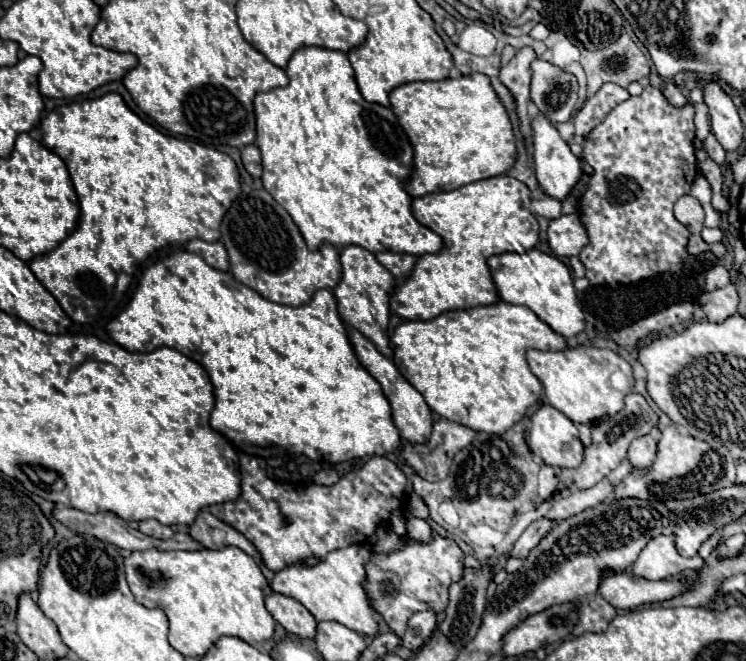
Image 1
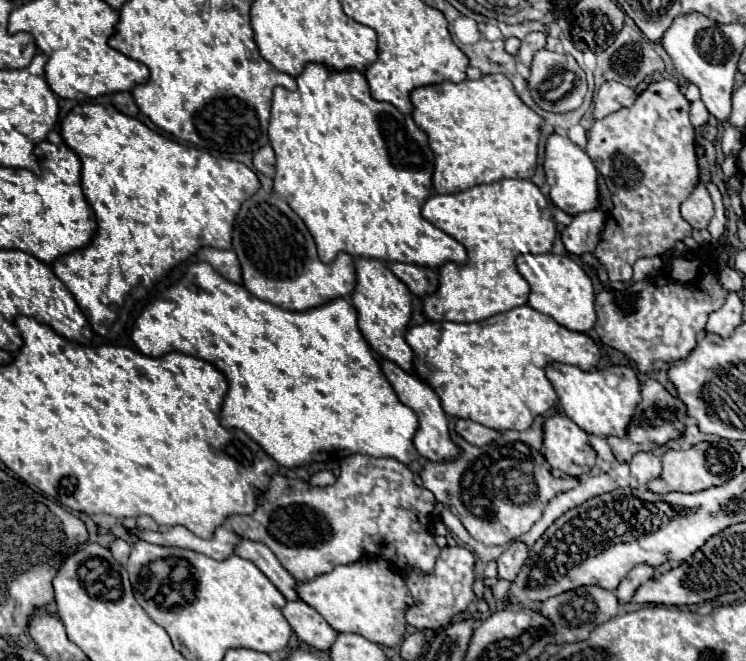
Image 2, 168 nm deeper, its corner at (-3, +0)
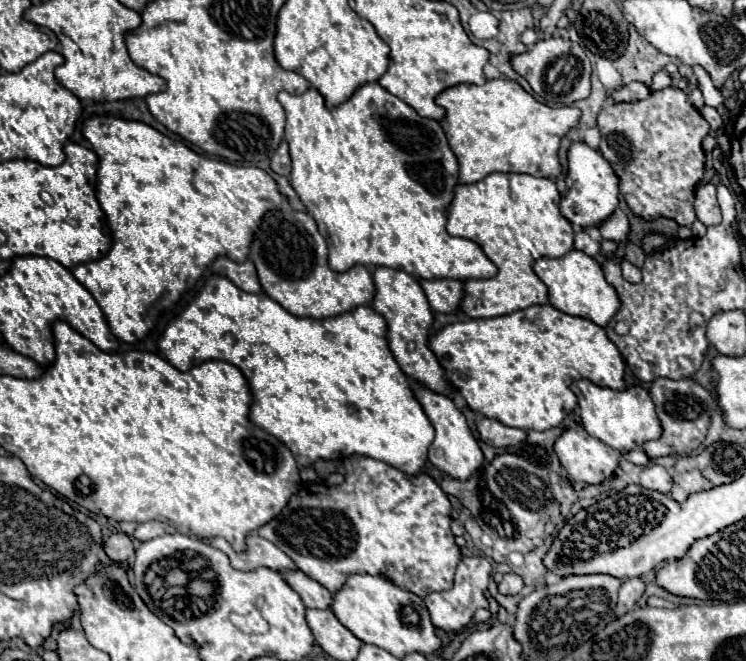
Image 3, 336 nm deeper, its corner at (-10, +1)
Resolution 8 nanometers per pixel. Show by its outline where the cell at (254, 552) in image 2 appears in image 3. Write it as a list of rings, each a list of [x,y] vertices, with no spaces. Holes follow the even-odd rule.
[[[282,573],[286,577],[286,581],[290,583],[290,587],[294,591],[298,591],[298,595],[302,597],[304,605],[308,609],[330,609],[332,605],[332,593],[322,587],[318,581],[310,579],[304,573]]]

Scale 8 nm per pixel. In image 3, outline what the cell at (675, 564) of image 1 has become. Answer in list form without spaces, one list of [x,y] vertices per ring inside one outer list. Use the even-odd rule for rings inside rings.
[[[632,577],[632,579],[626,579],[618,591],[618,603],[616,603],[616,609],[614,609],[614,615],[616,617],[622,617],[624,613],[628,613],[630,609],[636,607],[638,599],[642,597],[646,585],[642,583],[640,577]]]

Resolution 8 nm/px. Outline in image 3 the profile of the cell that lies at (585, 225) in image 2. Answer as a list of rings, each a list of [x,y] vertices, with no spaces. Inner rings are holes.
[[[616,209],[612,213],[612,217],[600,225],[600,231],[602,231],[604,239],[612,239],[612,241],[620,243],[620,241],[626,241],[626,237],[628,237],[630,221],[622,209]]]

